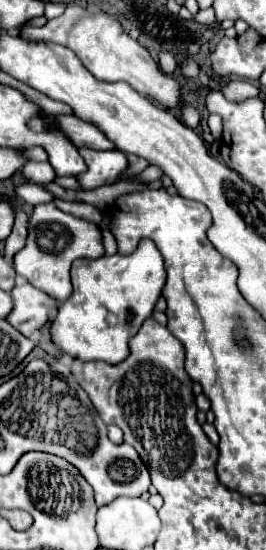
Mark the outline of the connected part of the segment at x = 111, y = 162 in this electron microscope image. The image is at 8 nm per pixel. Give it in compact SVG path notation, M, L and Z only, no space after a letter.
M83 147L79 153L87 163L87 171L77 177L83 189L95 189L107 183L117 183L119 175L127 167L127 157L121 151L95 151Z

